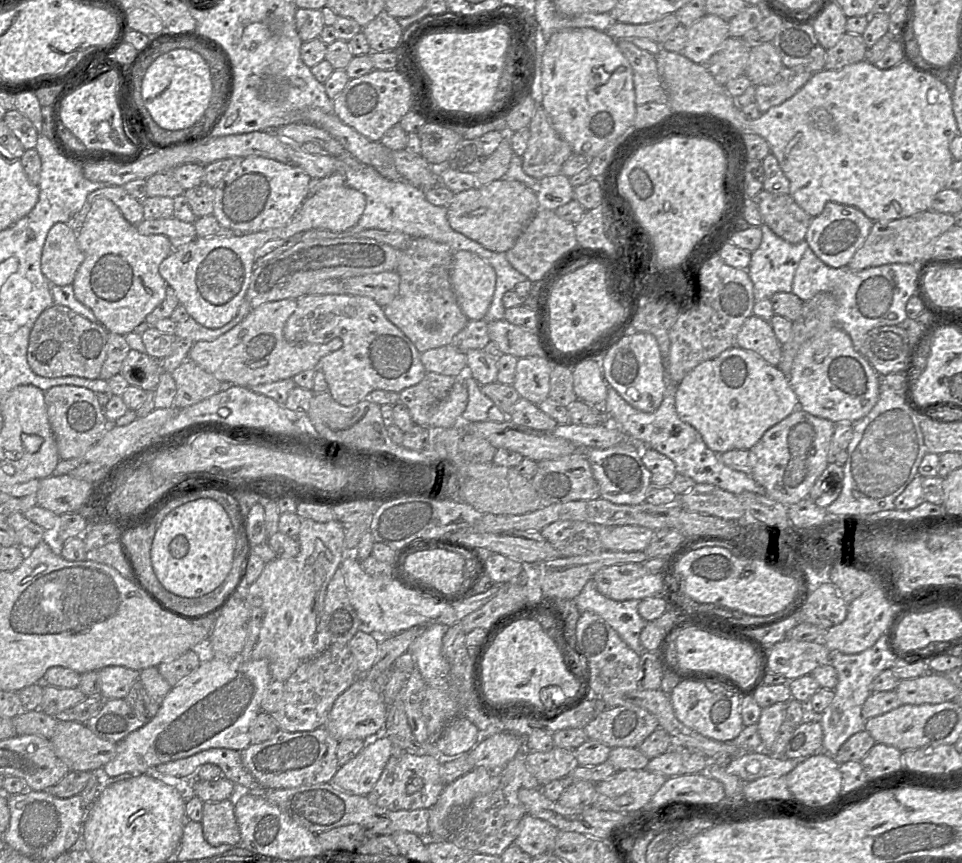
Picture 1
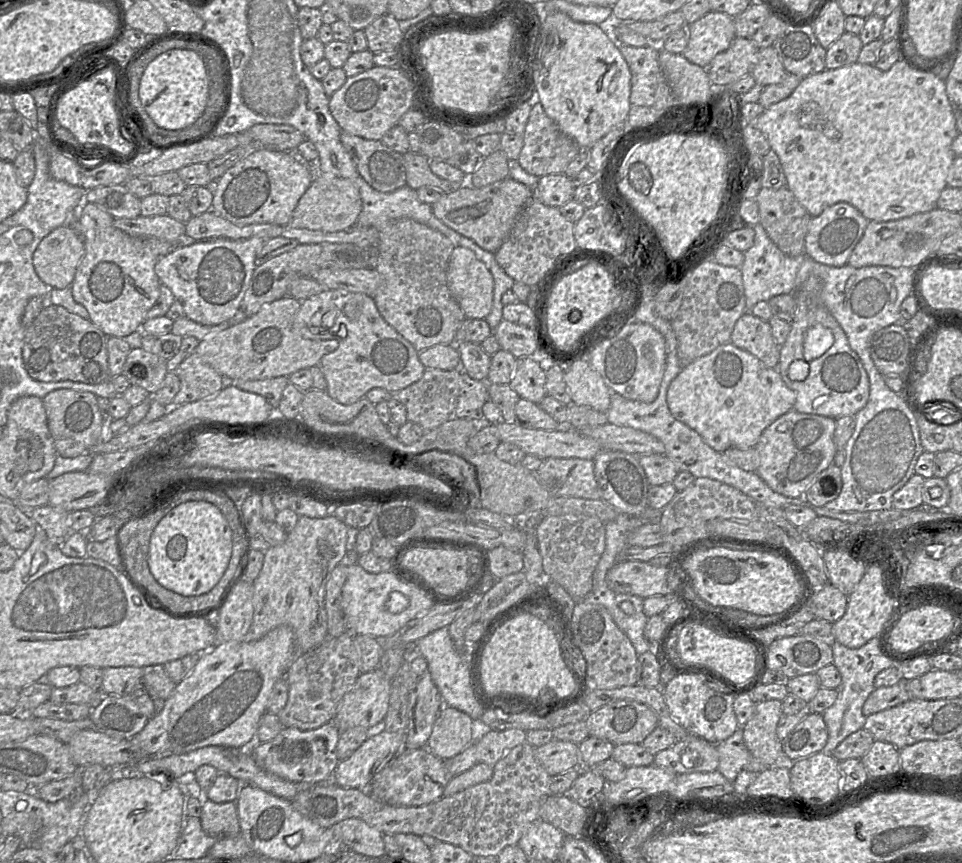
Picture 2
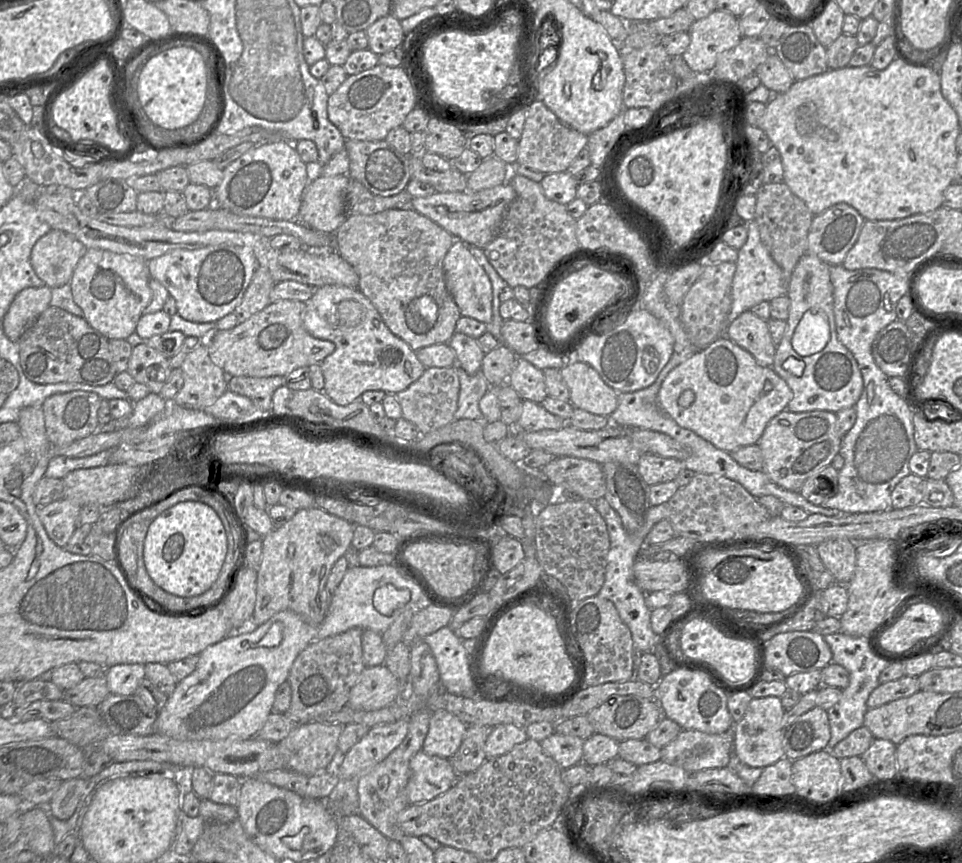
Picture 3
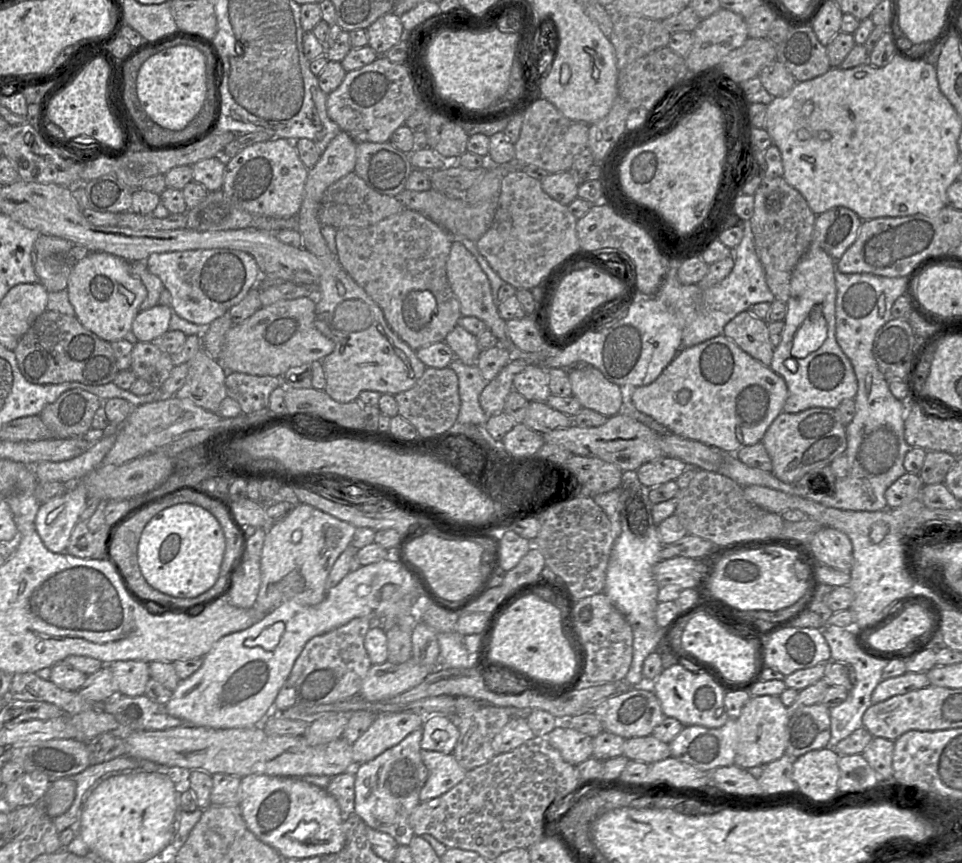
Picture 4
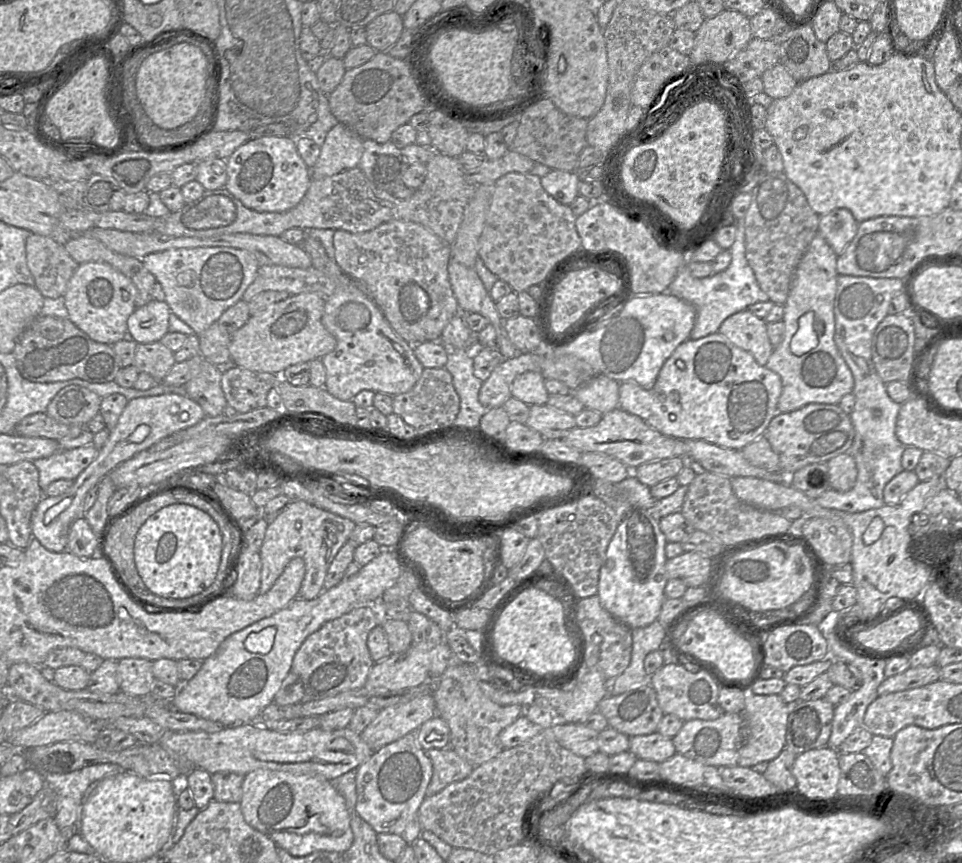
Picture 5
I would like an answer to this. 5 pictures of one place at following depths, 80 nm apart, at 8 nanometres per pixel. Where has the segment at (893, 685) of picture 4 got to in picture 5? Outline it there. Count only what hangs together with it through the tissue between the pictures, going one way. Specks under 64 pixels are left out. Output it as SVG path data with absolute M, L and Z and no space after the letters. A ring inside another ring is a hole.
M932 666L910 667L905 672L885 678L879 685L878 696L913 689L927 685L940 679L940 667Z

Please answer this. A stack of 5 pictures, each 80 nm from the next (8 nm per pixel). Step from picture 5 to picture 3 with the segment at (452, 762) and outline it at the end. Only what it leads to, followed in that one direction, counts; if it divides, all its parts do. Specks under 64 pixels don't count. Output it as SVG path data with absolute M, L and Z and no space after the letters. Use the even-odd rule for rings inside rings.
M420 750L410 760L408 804L428 802L448 791L457 780L458 774L449 759Z

